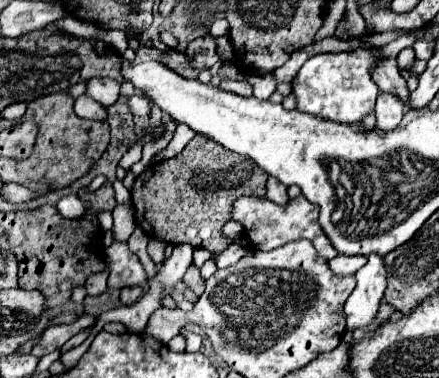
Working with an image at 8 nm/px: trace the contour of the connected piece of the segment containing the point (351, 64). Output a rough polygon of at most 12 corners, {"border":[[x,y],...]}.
{"border":[[417,36],[381,50],[311,56],[293,80],[297,110],[361,122],[379,88],[371,66]]}

